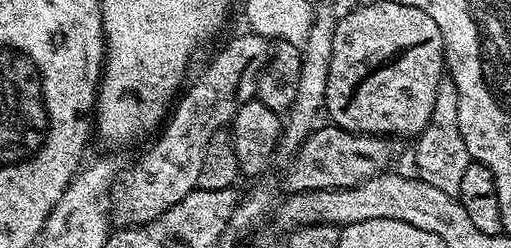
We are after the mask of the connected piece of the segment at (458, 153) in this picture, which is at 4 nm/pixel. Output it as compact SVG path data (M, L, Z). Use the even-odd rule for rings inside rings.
M448 78L440 82L436 104L432 106L432 118L425 130L416 137L415 144L418 144L414 148L414 164L418 167L417 179L428 182L428 186L444 190L444 194L461 197L460 182L464 178L464 170L468 170L472 161L468 146L464 146L464 138L460 134L456 86Z

